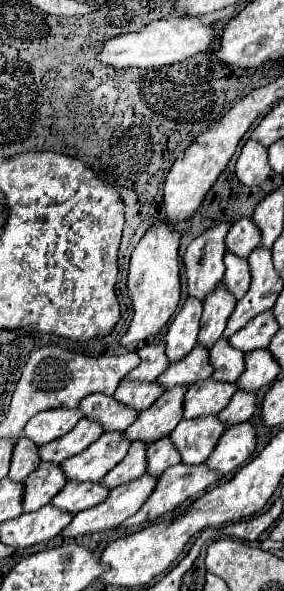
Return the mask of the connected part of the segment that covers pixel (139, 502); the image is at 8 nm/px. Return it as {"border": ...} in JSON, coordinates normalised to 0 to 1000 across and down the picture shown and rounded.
{"border":[[[511,802],[504,809],[398,826],[349,856],[264,870],[243,890],[229,890],[229,897],[208,907],[222,914],[243,914],[243,910],[313,907],[419,890],[440,876],[468,873],[504,856],[504,849],[539,832],[546,819],[553,809]]]}

